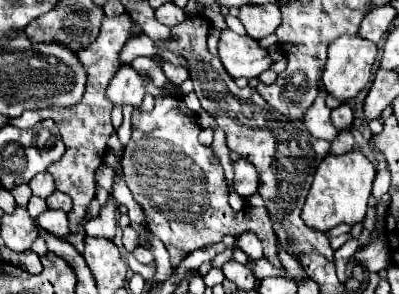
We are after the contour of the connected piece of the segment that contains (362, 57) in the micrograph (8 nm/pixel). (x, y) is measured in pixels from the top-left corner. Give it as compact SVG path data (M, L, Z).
M359 36L337 38L333 44L329 44L327 64L325 64L325 72L323 72L325 90L343 102L355 98L367 86L375 60L377 60L377 44L373 44L369 40L361 40Z

